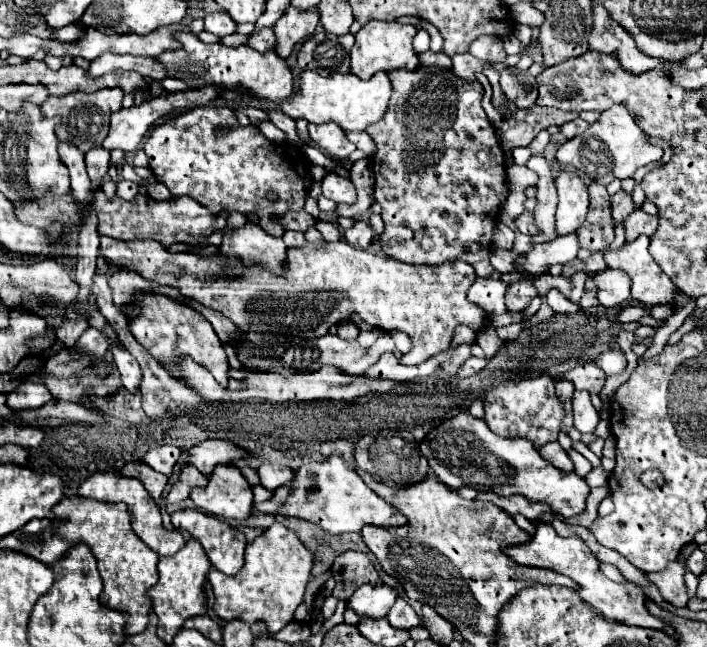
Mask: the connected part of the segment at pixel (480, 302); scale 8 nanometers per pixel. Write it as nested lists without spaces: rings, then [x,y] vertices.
[[[476,278],[476,282],[468,290],[468,298],[476,306],[482,306],[486,314],[504,314],[506,312],[504,292],[506,292],[506,284],[502,280]]]

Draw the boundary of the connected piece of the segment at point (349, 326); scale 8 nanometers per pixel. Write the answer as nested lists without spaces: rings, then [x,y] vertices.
[[[344,322],[344,324],[338,324],[338,336],[344,338],[344,340],[356,340],[360,334],[358,326],[352,324],[352,322]]]

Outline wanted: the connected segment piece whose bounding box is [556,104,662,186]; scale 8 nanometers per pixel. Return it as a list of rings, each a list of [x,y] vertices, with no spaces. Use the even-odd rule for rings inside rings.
[[[618,104],[610,110],[602,112],[600,118],[590,124],[590,128],[584,134],[578,134],[576,138],[568,140],[556,154],[562,168],[576,170],[590,180],[596,180],[598,184],[608,186],[612,178],[626,180],[632,178],[634,172],[640,166],[648,166],[652,162],[658,162],[662,158],[662,148],[650,146],[648,136],[640,130],[640,126],[634,122],[634,116],[628,112],[626,106]]]

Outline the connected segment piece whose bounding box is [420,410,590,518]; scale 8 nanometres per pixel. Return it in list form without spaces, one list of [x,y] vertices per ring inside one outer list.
[[[460,410],[454,418],[444,420],[434,428],[420,444],[420,452],[426,456],[432,474],[450,488],[470,486],[478,492],[494,494],[522,494],[532,502],[548,504],[562,518],[572,518],[584,510],[584,502],[590,494],[590,486],[576,472],[562,472],[540,458],[540,452],[524,438],[500,438],[484,420],[474,418],[466,410]]]

